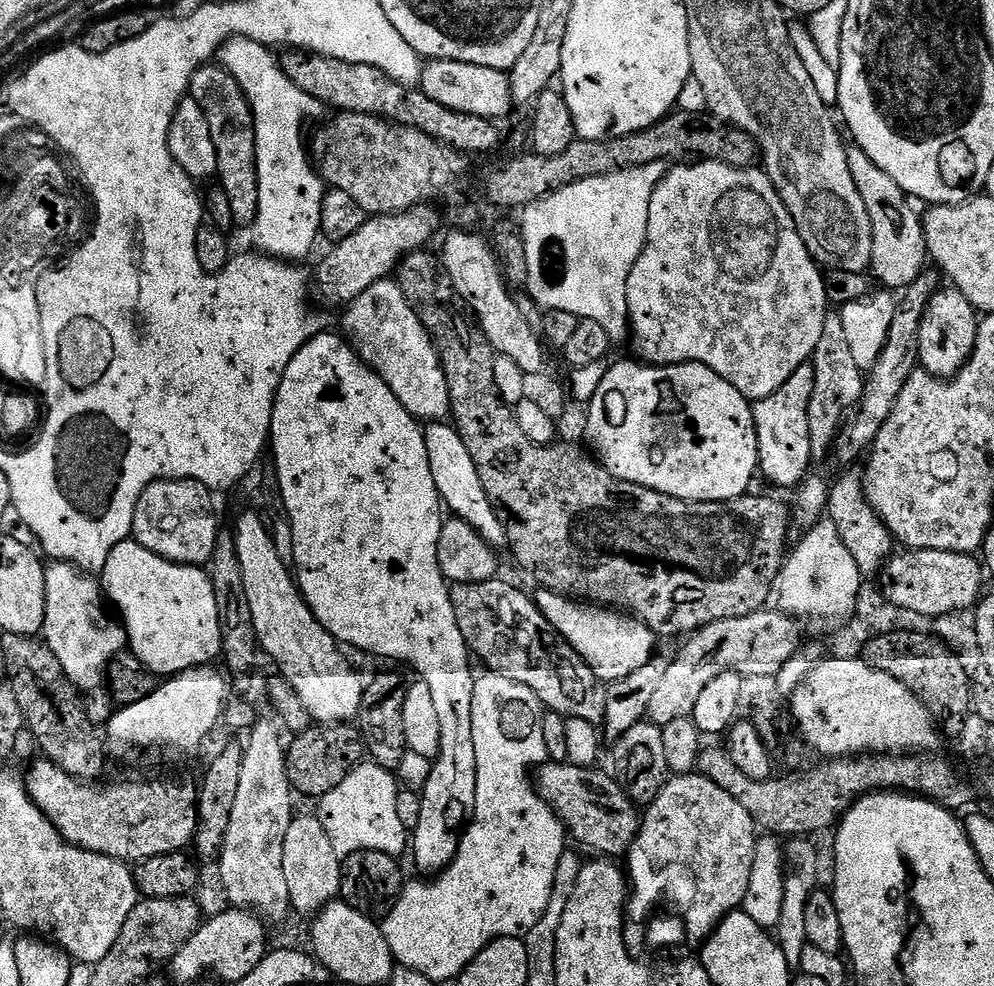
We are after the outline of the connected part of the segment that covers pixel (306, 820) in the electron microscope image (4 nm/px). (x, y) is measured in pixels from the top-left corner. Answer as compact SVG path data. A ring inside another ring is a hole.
M297 815L290 830L286 830L286 850L282 850L282 870L286 874L286 890L290 894L293 913L315 917L326 905L340 895L340 866L342 858L334 850L322 822L315 815Z

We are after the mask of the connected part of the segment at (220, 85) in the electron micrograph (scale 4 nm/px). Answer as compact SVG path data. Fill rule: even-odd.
M209 62L192 76L190 96L203 103L214 138L214 150L218 150L219 187L227 189L230 207L237 225L251 226L258 214L258 170L256 169L256 123L250 102L238 86L236 79L216 62Z

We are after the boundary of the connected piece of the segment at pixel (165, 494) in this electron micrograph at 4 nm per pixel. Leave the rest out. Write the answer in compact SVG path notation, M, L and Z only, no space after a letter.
M155 480L146 486L142 498L138 498L131 539L176 564L207 565L222 531L221 525L216 525L212 499L214 496L209 488L196 480Z

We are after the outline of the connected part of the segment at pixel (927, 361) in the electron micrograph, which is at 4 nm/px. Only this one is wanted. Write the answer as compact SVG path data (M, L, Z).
M945 287L933 296L922 318L919 367L923 371L934 374L940 380L951 380L971 360L977 334L976 307L961 292L956 291L955 287Z

